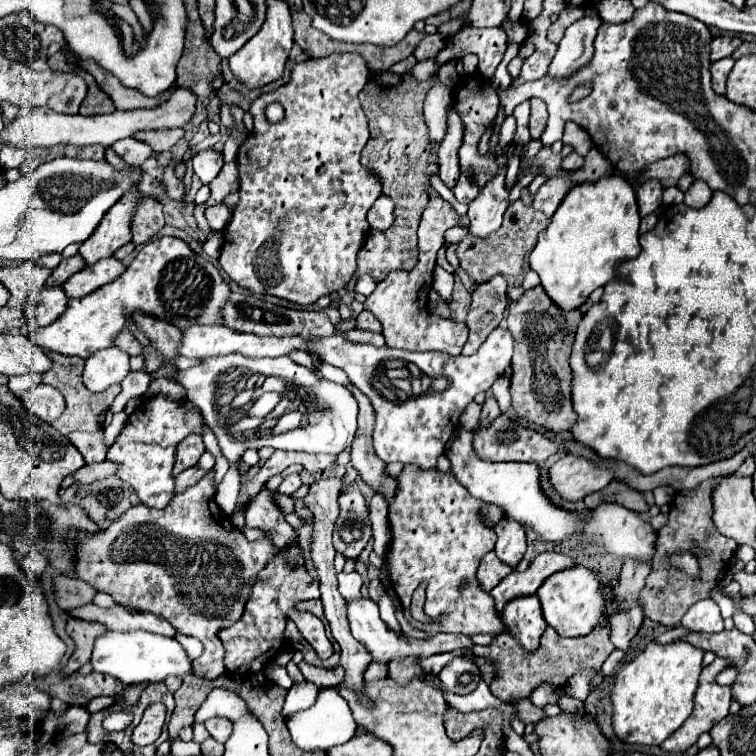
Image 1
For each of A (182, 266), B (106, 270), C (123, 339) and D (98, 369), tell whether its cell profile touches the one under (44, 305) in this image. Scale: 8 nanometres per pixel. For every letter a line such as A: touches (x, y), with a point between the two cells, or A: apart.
A: touches (55, 319)
B: touches (64, 292)
C: apart
D: apart

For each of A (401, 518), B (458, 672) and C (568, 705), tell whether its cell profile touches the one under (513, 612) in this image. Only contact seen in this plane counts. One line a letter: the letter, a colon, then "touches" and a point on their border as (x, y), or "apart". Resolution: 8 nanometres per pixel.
A: touches (502, 621)
B: apart
C: apart

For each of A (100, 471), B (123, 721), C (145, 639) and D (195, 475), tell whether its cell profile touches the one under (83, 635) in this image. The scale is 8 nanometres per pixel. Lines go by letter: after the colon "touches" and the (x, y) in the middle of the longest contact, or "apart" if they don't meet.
A: apart
B: apart
C: touches (94, 644)
D: apart

